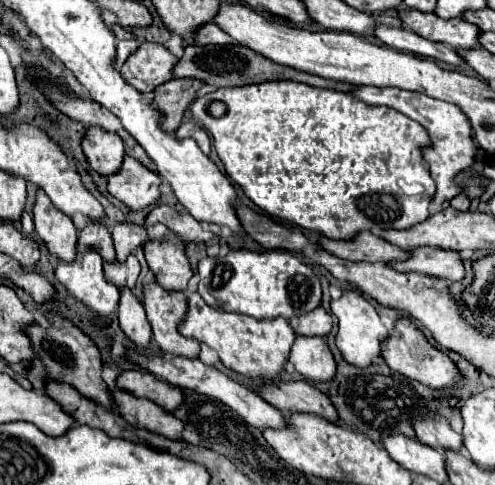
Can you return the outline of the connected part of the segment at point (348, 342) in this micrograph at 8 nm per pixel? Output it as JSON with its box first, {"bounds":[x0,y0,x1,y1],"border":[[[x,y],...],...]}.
{"bounds":[331,291,387,367],"border":[[[343,291],[343,295],[339,299],[331,301],[331,311],[339,321],[339,331],[337,331],[337,347],[343,353],[343,357],[357,365],[357,367],[367,367],[371,365],[373,357],[379,355],[379,347],[381,341],[387,339],[387,329],[381,323],[375,307],[357,291]]]}

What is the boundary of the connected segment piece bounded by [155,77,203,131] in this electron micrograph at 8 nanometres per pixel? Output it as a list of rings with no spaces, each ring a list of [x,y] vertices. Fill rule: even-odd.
[[[171,79],[155,89],[155,103],[161,111],[165,111],[165,131],[175,131],[189,109],[189,105],[197,99],[197,91],[203,87],[203,81],[197,79]]]

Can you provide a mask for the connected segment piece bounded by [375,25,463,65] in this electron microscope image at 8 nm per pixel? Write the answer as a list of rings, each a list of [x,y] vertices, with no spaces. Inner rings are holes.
[[[377,25],[375,37],[391,49],[415,53],[421,57],[431,57],[435,61],[443,61],[449,65],[461,65],[463,63],[463,59],[451,47],[447,47],[443,43],[433,43],[433,41],[429,41],[429,39],[409,31],[409,29],[395,29],[395,27]]]

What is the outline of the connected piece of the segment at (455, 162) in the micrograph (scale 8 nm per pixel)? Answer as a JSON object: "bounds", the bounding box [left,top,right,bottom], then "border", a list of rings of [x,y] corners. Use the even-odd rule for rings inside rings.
{"bounds":[353,87,479,213],"border":[[[357,87],[353,91],[353,95],[359,97],[361,101],[369,103],[369,105],[385,105],[385,107],[391,107],[395,111],[401,111],[403,115],[407,115],[409,119],[421,123],[427,129],[433,145],[425,149],[425,161],[429,165],[431,177],[437,183],[437,193],[435,193],[435,199],[431,203],[431,213],[435,213],[435,207],[439,209],[439,205],[443,201],[449,201],[449,199],[457,197],[459,193],[463,193],[463,185],[455,183],[455,177],[475,165],[479,147],[477,147],[477,143],[473,139],[469,119],[465,117],[465,113],[461,113],[461,109],[457,109],[457,105],[447,103],[447,101],[437,101],[437,99],[431,99],[431,97],[421,95],[421,93],[411,93],[411,91],[391,89],[391,87],[389,89]]]}

